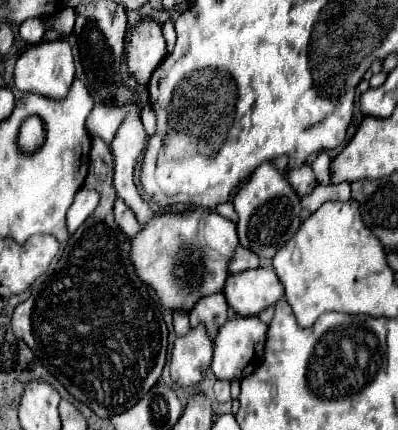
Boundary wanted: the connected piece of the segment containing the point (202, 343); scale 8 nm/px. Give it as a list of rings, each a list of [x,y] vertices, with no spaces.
[[[198,324],[196,328],[190,328],[186,336],[176,338],[172,348],[172,360],[170,360],[170,374],[176,386],[188,388],[198,384],[206,370],[210,368],[212,360],[212,340],[206,334],[206,328]]]

